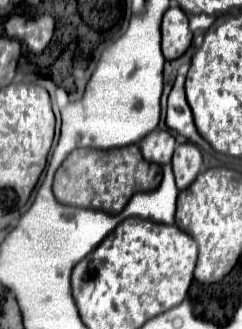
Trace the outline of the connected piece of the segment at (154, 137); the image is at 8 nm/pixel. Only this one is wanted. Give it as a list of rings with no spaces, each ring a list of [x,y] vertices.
[[[151,131],[141,143],[139,149],[147,161],[165,165],[171,163],[175,147],[175,137],[169,131]]]

